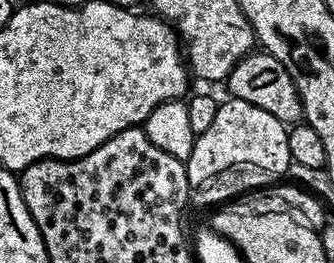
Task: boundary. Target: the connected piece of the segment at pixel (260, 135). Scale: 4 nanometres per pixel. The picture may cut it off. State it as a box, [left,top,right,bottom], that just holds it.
[186,97,293,187]

